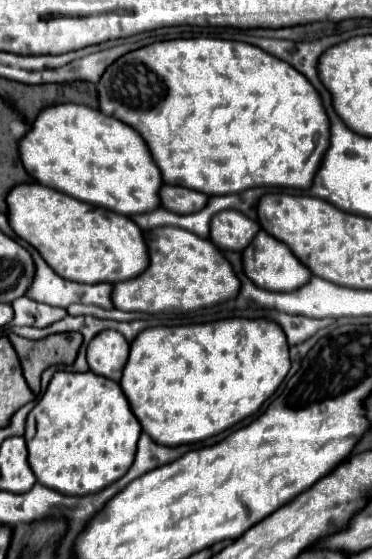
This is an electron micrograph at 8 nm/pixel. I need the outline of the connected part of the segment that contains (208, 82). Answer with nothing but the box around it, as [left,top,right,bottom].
[96,38,330,196]

